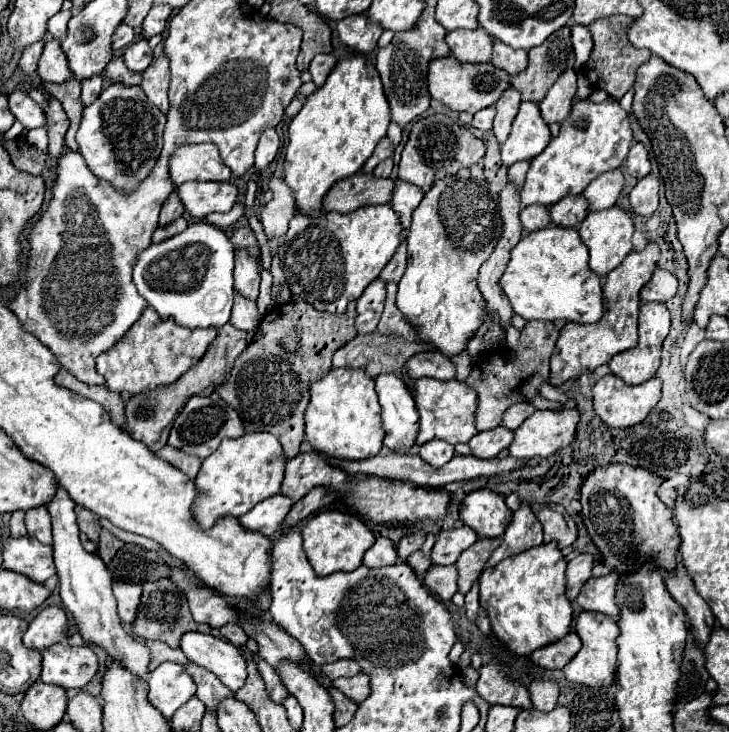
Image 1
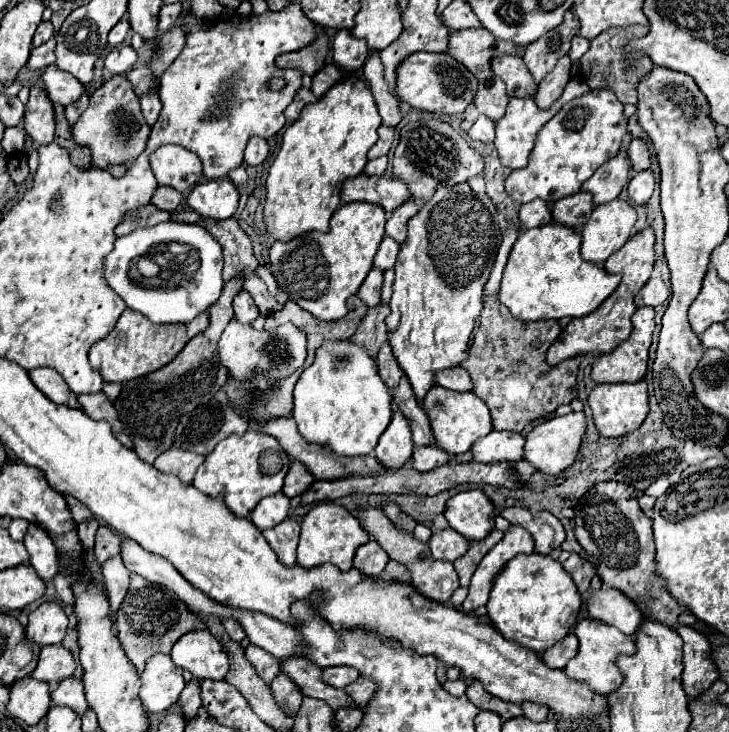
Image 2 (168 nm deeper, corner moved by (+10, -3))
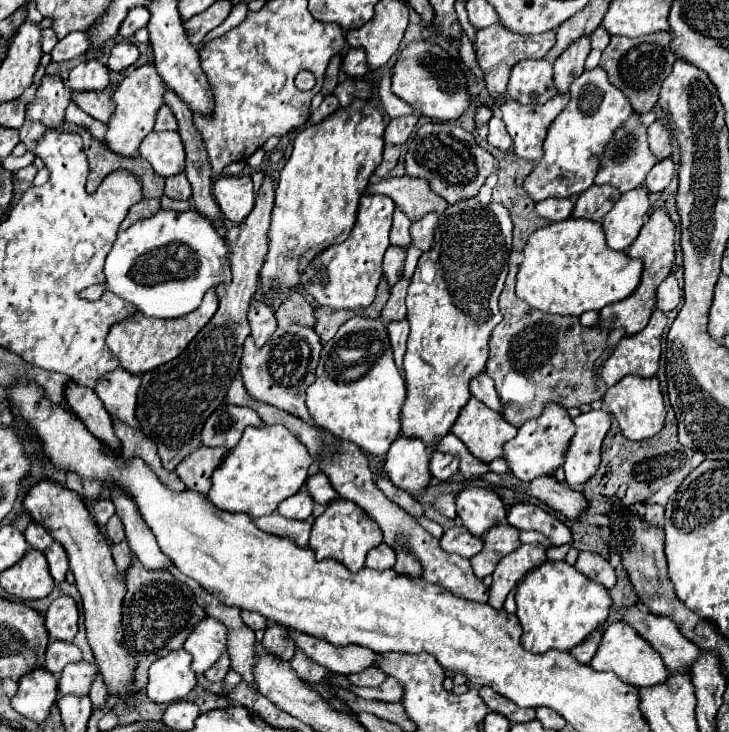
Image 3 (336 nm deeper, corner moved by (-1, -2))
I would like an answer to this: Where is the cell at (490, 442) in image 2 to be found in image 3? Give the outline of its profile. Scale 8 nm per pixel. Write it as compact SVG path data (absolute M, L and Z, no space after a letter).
M551 402L539 418L527 420L519 428L517 436L503 446L503 458L509 466L509 470L519 480L525 480L525 482L533 480L541 474L553 474L553 470L563 464L563 452L573 434L575 434L575 426L573 426L571 418L567 416L567 410L563 410L563 406L555 406Z

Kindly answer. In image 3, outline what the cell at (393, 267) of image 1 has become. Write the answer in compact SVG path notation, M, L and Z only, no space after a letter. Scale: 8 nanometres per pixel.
M395 210L393 226L391 226L391 246L399 246L403 250L407 250L411 246L409 226L411 226L411 220L401 210Z

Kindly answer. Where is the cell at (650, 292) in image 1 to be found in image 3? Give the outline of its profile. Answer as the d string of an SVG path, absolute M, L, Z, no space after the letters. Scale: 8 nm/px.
M669 274L663 284L657 288L657 308L663 312L669 312L673 308L677 308L681 300L681 292L679 292L679 284L677 278L673 274Z

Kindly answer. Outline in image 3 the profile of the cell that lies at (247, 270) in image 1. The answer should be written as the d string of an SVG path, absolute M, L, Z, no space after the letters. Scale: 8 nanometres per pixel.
M253 300L247 312L249 318L249 326L251 326L251 336L255 340L257 346L263 346L267 342L267 338L275 332L277 328L277 320L275 314L271 310L271 306L267 306L265 302Z

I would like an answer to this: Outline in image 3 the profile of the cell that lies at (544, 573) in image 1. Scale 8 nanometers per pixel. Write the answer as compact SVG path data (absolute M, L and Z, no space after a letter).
M547 560L523 576L523 580L517 584L515 602L517 602L517 618L523 626L521 642L525 650L537 654L543 654L551 648L569 650L579 664L591 662L601 642L601 630L595 628L599 628L607 620L611 608L609 592L601 584L591 582L589 578L579 574L575 566L567 562Z

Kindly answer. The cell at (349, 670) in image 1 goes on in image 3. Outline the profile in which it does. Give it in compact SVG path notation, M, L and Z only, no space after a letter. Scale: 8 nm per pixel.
M369 666L367 670L361 670L359 674L349 674L347 680L351 686L379 686L387 676L377 668L377 666Z

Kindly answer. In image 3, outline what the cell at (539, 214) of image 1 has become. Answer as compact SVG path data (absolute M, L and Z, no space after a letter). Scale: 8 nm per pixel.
M547 198L535 204L535 212L541 218L547 218L549 222L559 222L559 220L567 220L573 212L573 200L569 198Z

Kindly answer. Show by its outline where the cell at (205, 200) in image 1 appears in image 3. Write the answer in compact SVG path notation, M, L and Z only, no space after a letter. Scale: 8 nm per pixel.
M223 176L213 184L213 198L225 218L239 224L253 210L253 182L249 176Z

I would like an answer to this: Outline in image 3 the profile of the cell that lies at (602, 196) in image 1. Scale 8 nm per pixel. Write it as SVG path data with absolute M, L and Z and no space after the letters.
M633 114L613 136L613 140L609 142L609 146L605 148L605 156L601 160L595 184L609 184L613 188L617 188L621 194L637 188L643 184L645 176L649 174L649 170L655 166L655 158L649 152L647 146L647 128L643 124L639 124L639 116Z

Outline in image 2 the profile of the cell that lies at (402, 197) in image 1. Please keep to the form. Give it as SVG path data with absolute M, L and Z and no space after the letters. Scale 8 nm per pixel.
M414 201L412 203L404 203L404 207L396 209L390 215L390 219L386 221L386 235L392 237L398 243L404 243L404 239L406 239L406 223L416 213L418 213L418 205Z

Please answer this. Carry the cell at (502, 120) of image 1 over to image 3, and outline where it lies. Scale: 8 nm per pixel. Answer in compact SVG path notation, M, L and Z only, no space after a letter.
M491 24L483 30L477 30L475 42L473 42L475 54L477 54L477 64L485 74L485 86L487 86L491 98L495 98L495 100L501 96L505 98L511 68L525 58L543 58L547 54L547 50L553 46L553 42L555 42L555 32L545 32L539 36L519 36L519 34L509 32L501 24Z

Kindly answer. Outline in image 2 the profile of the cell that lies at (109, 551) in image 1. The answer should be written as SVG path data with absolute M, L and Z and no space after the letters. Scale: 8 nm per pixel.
M100 525L96 531L96 545L94 545L94 553L96 559L100 563L104 563L106 559L110 559L112 555L120 553L120 537L106 525Z

